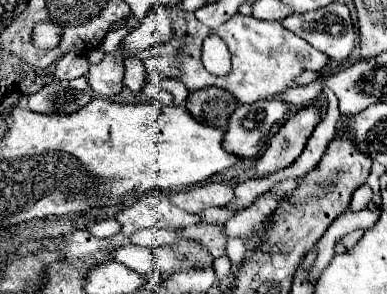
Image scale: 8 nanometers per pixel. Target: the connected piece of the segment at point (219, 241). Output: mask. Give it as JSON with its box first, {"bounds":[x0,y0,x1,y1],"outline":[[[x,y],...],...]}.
{"bounds":[185,224,225,258],"outline":[[[195,224],[185,228],[185,236],[193,238],[193,240],[201,240],[213,258],[219,258],[221,254],[225,254],[225,234],[223,234],[225,226],[223,224]]]}

